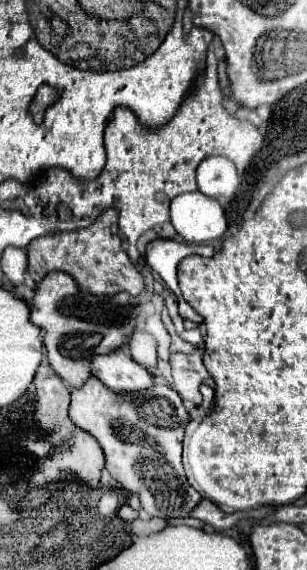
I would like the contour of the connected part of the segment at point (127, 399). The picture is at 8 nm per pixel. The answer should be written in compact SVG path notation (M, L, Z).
M91 375L83 387L71 389L69 417L99 441L117 487L127 495L137 495L151 517L187 517L201 501L201 495L187 485L181 465L183 431L189 413L179 393L169 385L155 383L143 391L115 393Z

